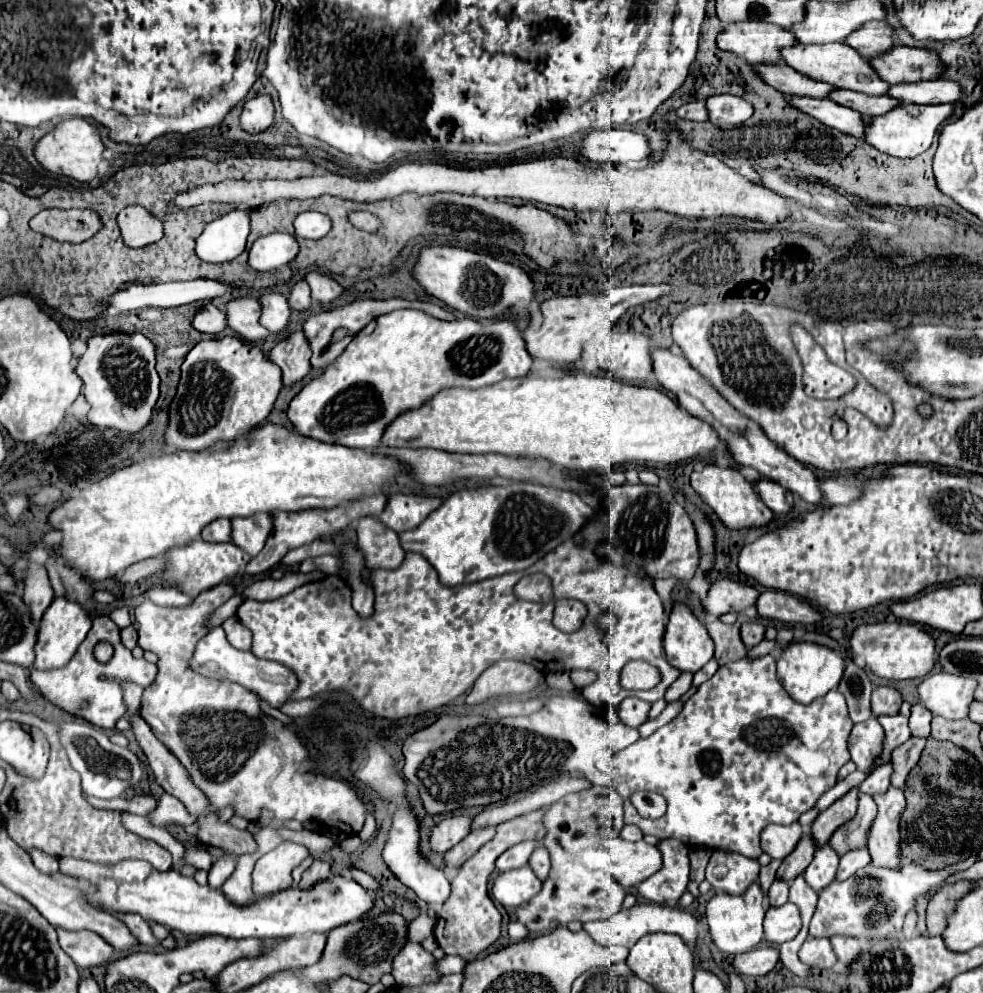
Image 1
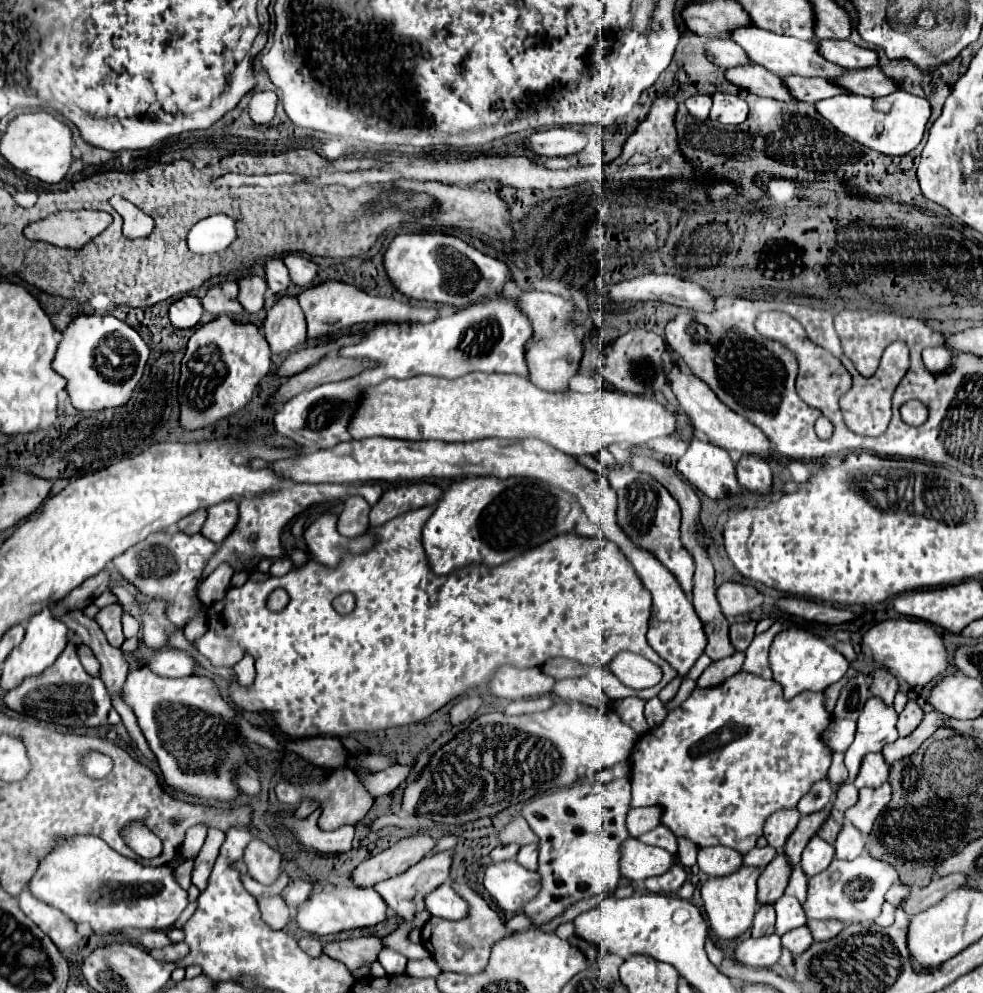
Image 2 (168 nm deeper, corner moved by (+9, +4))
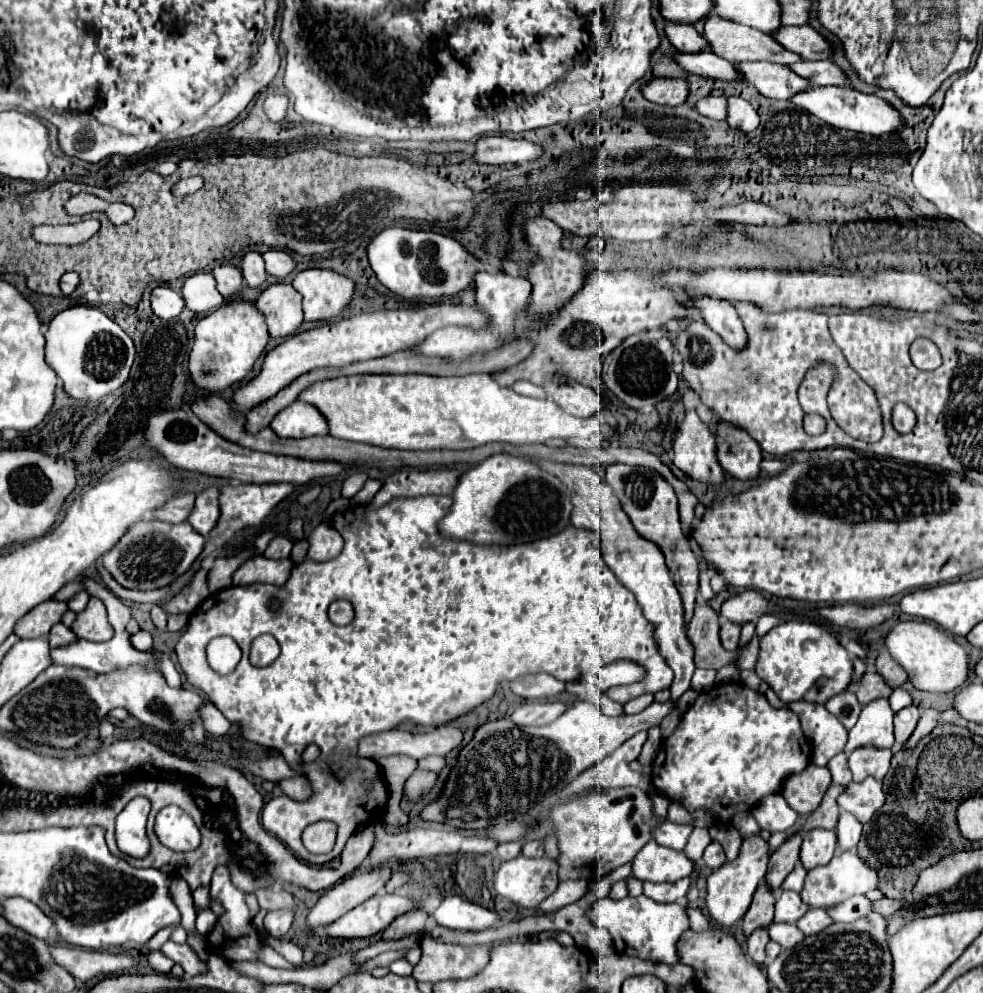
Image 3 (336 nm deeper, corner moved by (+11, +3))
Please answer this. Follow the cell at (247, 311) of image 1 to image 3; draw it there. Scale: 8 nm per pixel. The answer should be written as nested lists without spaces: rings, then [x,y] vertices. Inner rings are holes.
[[[209,272],[189,276],[181,288],[181,296],[185,306],[193,312],[213,312],[225,302],[225,298],[215,288],[213,274]]]

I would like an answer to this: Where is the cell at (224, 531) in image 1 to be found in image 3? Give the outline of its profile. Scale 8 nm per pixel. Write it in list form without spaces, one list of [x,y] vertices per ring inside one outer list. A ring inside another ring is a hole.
[[[179,494],[179,496],[173,496],[161,508],[157,508],[153,512],[153,516],[157,520],[163,520],[163,522],[179,524],[179,522],[183,522],[183,520],[189,518],[189,512],[193,510],[193,502],[195,502],[195,494]]]

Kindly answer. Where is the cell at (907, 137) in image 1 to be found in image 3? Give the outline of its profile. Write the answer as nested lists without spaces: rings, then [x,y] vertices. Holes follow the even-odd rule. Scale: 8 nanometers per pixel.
[[[809,86],[807,90],[797,92],[791,102],[835,128],[845,128],[871,136],[891,136],[903,130],[903,118],[891,104],[883,102],[873,94],[861,94],[845,86]]]

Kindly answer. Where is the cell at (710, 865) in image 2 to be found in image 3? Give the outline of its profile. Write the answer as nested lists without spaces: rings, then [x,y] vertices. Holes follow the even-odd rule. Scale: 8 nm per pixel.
[[[711,842],[711,844],[705,848],[705,852],[703,852],[703,862],[705,862],[709,868],[713,868],[713,870],[717,870],[719,866],[723,866],[723,864],[725,864],[725,852],[723,852],[721,844]]]

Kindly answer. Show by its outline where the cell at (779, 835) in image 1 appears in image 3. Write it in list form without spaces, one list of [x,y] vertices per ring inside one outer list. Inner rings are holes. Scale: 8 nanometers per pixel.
[[[781,794],[765,796],[765,800],[759,800],[751,812],[759,826],[763,830],[769,830],[771,834],[787,830],[797,820],[797,812],[793,812],[793,808],[785,804],[785,798]]]

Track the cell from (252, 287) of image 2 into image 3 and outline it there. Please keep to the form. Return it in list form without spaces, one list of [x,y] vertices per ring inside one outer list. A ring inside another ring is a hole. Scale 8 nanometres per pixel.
[[[221,264],[213,268],[213,278],[217,282],[217,290],[223,298],[231,298],[241,292],[243,286],[243,276],[241,270],[235,268],[233,264]]]

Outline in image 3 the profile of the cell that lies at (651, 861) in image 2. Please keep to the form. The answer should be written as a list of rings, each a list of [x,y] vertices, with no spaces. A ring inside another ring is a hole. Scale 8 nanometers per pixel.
[[[651,840],[633,858],[633,876],[641,882],[677,882],[691,876],[695,862],[685,852],[673,850]]]

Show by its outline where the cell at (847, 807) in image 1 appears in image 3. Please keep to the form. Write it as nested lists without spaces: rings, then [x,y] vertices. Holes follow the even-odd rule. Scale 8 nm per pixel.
[[[791,836],[783,846],[777,848],[777,852],[769,860],[769,872],[765,874],[765,884],[777,892],[783,884],[783,880],[789,876],[793,866],[799,860],[799,848],[801,848],[801,836]]]

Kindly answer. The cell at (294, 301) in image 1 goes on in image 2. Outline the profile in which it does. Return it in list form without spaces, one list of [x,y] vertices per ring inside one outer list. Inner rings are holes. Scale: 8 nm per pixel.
[[[273,259],[267,263],[265,267],[265,273],[267,273],[267,283],[269,283],[269,289],[275,293],[275,295],[283,295],[287,291],[287,287],[291,285],[291,277],[289,277],[289,271],[285,267],[285,263],[281,259]]]

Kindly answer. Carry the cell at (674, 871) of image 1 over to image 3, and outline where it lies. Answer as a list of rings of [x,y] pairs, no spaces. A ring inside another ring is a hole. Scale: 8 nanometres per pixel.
[[[689,878],[673,882],[673,884],[653,884],[653,882],[643,882],[645,896],[653,898],[655,902],[679,902],[687,896],[689,890]]]

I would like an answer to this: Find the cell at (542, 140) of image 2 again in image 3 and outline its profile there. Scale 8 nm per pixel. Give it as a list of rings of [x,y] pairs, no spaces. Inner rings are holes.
[[[489,136],[479,138],[475,144],[475,152],[471,154],[471,162],[475,164],[521,164],[535,160],[543,154],[541,146],[527,142],[523,138],[507,138],[507,136]]]

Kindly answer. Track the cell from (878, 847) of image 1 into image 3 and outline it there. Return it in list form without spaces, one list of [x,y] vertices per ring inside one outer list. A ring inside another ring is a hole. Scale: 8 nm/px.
[[[867,778],[861,784],[851,782],[837,798],[837,802],[841,810],[855,814],[857,820],[861,820],[861,824],[867,824],[871,816],[885,804],[885,794],[881,790],[879,780]]]

